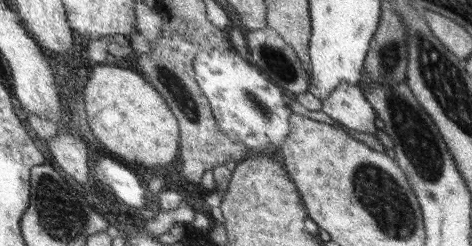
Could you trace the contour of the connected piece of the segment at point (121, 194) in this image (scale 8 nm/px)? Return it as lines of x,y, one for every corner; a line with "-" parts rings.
106,157
96,160
95,170
98,179
110,187
116,199
132,208
149,208
146,182
141,182
138,173

